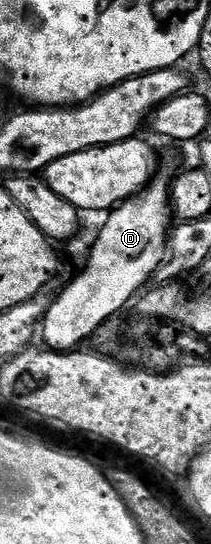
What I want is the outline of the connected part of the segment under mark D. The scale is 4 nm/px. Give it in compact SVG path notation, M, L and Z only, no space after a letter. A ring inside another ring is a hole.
M153 177L152 181L135 198L130 198L127 202L120 203L105 217L109 218L105 220L104 227L101 228L100 235L97 236L96 243L93 244L92 251L88 254L88 263L85 264L84 271L60 295L55 295L52 298L50 308L44 314L42 338L44 334L43 345L47 349L72 352L77 348L83 347L80 345L91 334L95 335L101 326L111 323L113 321L111 318L132 297L135 299L149 285L149 283L147 284L148 281L150 283L153 281L156 269L164 261L164 256L168 249L170 227L174 222L170 182L167 177L165 179L160 177Z

